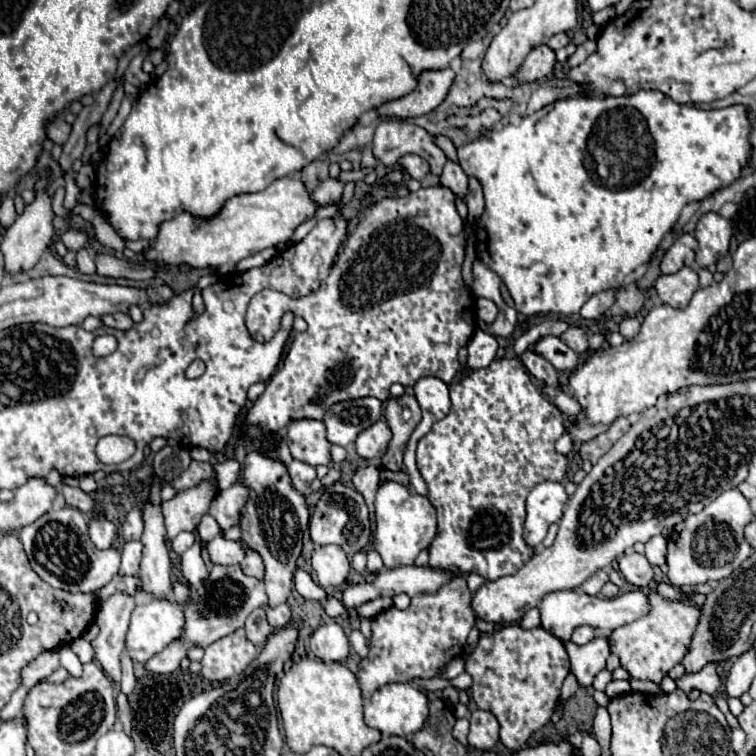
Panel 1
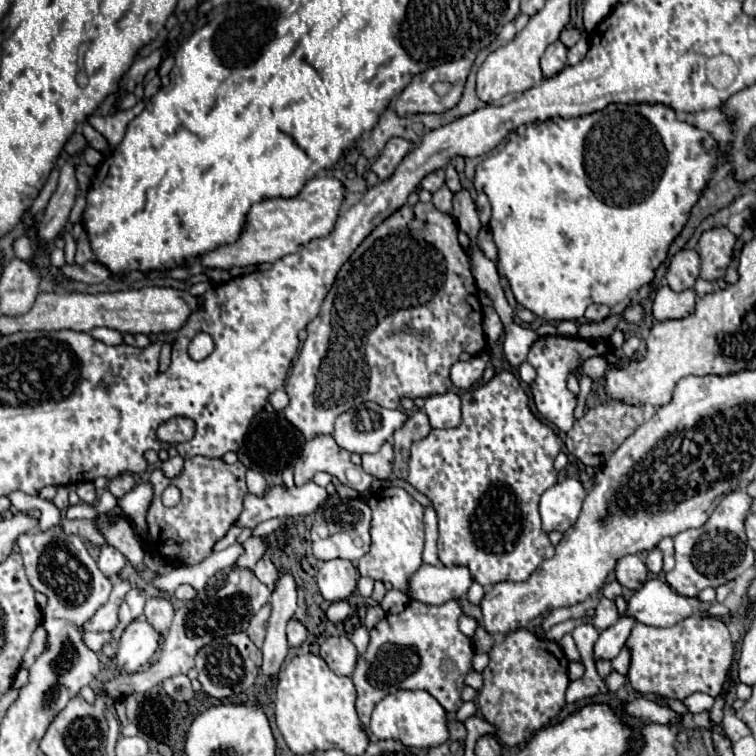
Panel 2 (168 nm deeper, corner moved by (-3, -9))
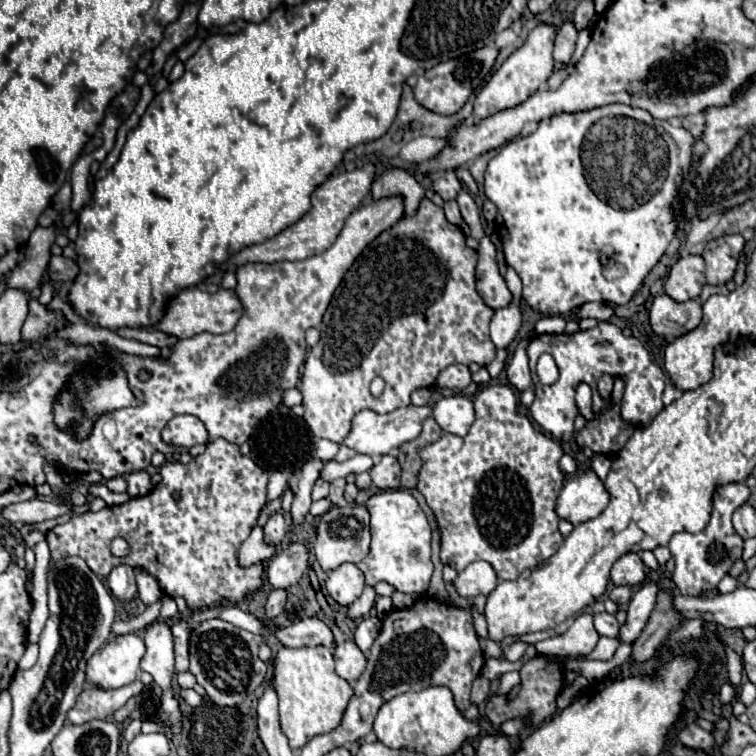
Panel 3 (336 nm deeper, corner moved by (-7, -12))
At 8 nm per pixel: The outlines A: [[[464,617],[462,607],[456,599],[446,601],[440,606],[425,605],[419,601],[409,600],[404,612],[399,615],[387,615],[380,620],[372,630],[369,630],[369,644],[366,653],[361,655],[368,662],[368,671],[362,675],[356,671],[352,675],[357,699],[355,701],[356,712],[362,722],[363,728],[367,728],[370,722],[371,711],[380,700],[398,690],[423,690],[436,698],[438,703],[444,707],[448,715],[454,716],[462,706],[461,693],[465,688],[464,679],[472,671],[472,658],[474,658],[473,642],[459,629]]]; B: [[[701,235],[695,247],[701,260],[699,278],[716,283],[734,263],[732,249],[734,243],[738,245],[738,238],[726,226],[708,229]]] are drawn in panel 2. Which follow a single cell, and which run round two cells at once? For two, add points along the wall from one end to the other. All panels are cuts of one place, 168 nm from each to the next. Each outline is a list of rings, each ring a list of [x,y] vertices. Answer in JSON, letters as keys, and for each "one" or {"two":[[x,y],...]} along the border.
{"A":"one","B":"one"}

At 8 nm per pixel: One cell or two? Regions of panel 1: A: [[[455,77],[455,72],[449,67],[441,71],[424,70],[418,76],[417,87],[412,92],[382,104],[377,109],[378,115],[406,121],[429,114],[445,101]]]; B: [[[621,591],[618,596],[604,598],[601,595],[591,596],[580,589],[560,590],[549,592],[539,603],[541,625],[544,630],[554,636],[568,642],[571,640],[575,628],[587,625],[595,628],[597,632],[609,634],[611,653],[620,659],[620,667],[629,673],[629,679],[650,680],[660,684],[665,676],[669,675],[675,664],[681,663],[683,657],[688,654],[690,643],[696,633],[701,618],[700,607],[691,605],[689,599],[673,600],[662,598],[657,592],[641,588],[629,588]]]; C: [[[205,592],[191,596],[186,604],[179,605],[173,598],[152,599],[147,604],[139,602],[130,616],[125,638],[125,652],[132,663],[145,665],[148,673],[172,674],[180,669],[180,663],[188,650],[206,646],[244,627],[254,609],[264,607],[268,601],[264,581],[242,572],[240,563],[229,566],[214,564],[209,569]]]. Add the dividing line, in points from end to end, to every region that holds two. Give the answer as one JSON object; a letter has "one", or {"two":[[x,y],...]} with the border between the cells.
{"A":"one","B":{"two":[[649,591],[647,593],[649,611],[628,623],[623,623],[609,634]]},"C":{"two":[[182,605],[184,621],[179,637],[169,642],[143,663]]}}

